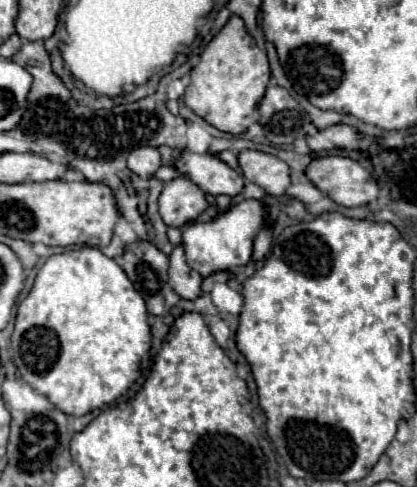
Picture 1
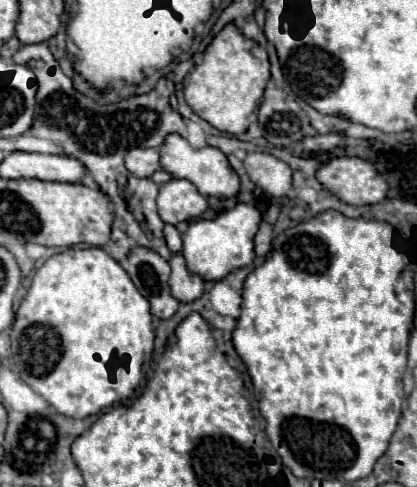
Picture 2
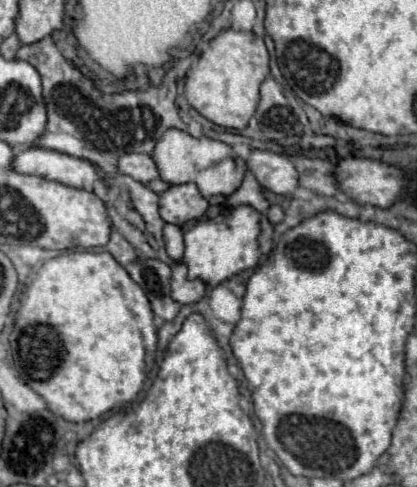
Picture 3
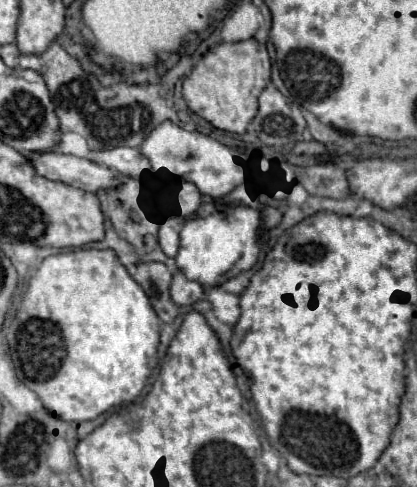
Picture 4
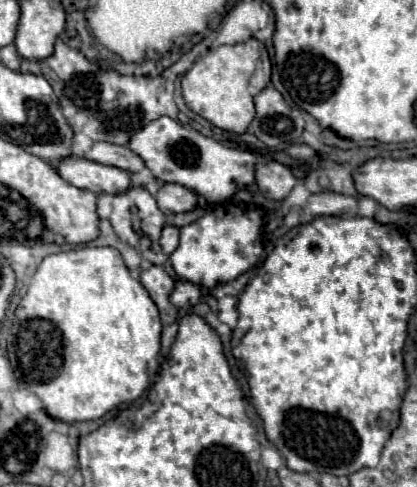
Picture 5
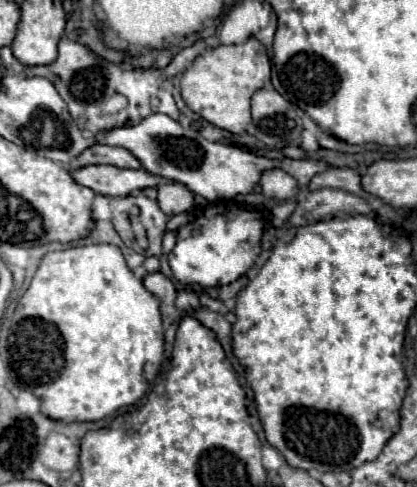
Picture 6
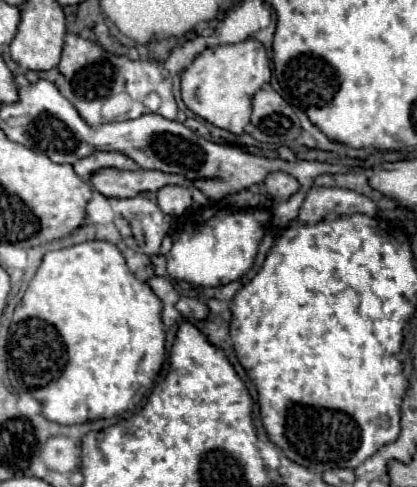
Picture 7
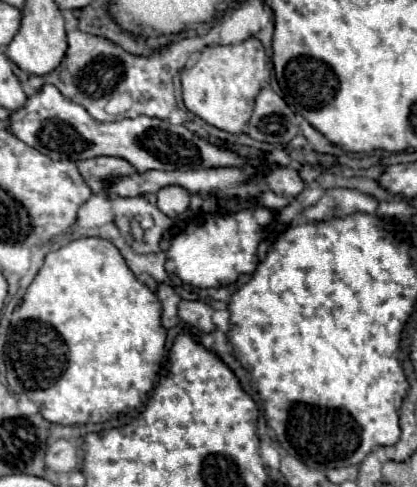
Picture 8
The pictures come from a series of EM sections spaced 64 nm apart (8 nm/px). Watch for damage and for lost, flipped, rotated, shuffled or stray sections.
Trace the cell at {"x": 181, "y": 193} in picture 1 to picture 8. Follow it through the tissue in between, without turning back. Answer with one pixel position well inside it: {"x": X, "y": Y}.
{"x": 173, "y": 201}

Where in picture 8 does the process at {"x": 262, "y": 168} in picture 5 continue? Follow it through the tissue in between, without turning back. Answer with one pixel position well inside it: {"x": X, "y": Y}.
{"x": 285, "y": 181}

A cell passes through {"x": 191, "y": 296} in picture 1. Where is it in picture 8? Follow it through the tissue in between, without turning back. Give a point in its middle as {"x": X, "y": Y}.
{"x": 197, "y": 314}

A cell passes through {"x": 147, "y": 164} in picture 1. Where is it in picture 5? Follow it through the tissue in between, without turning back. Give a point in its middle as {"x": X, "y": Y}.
{"x": 105, "y": 153}

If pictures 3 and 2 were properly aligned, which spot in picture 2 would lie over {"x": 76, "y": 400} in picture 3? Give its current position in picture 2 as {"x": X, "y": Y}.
{"x": 75, "y": 399}

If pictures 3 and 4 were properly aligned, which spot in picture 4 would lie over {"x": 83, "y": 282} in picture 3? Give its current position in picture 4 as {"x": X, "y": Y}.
{"x": 83, "y": 280}

